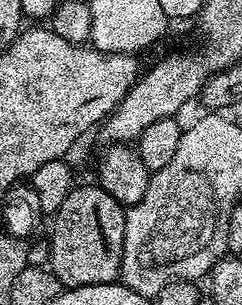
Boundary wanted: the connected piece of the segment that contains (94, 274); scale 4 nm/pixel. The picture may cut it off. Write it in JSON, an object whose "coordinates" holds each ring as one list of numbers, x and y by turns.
{"coordinates":[[97,183,78,184,63,199,63,207,52,214,53,234,47,237,49,242,48,268,52,269,65,289,78,289,92,285,111,285,121,276,121,256,123,255,123,231,125,230,126,210,115,199,101,189]]}

